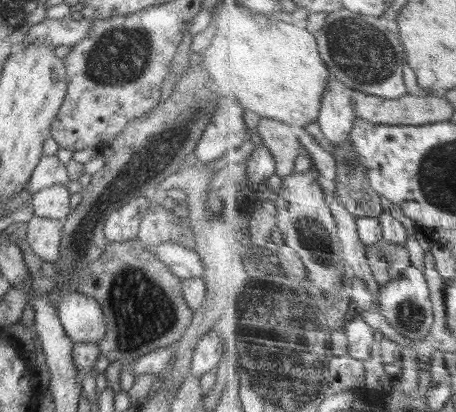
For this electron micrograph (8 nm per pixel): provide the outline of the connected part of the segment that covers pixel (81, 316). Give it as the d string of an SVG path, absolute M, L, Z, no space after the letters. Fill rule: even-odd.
M71 290L59 294L57 306L61 325L73 343L99 343L103 339L107 323L97 300Z

